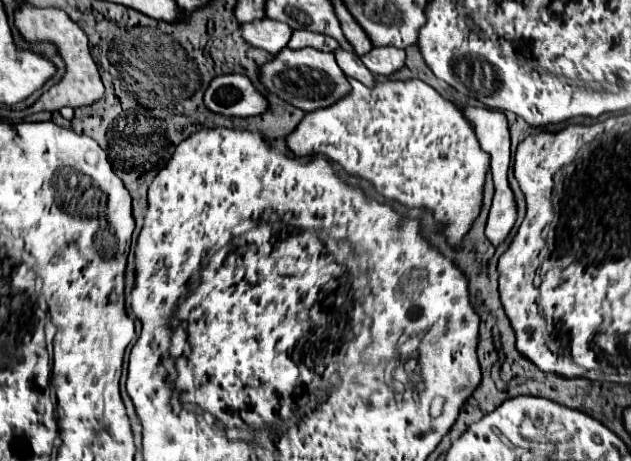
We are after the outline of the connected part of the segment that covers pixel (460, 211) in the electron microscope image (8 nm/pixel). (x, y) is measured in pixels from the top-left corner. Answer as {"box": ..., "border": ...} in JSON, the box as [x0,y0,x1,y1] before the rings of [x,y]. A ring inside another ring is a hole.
{"box":[288,79,488,247],"border":[[[350,79],[352,93],[328,109],[308,113],[300,125],[288,135],[288,147],[298,155],[322,153],[340,163],[346,173],[370,179],[380,195],[394,199],[406,207],[428,207],[434,211],[436,221],[444,223],[444,235],[448,243],[458,247],[472,221],[480,213],[482,187],[488,171],[488,155],[480,149],[474,129],[464,119],[462,111],[430,85],[420,79],[410,81],[378,81],[374,87],[366,87],[356,79]]]}

